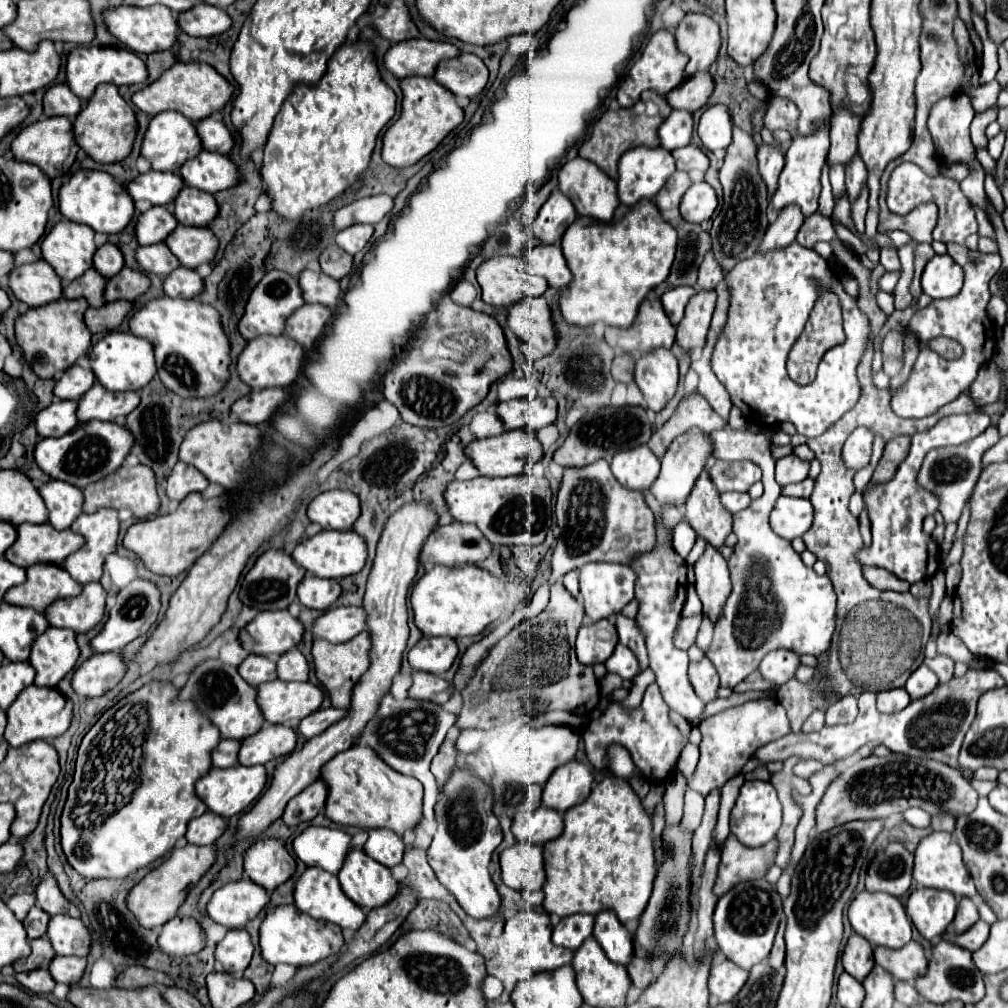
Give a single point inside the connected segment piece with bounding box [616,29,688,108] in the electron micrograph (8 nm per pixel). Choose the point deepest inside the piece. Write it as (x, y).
(661, 67)

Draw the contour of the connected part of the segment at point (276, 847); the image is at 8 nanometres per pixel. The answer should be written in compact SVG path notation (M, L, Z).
M260 839L244 853L244 871L254 883L274 891L292 877L296 861L278 839Z

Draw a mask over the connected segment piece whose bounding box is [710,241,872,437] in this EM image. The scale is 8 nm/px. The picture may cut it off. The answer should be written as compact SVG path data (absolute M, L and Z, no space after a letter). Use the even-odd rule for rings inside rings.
M796 241L788 245L788 247L784 247L784 249L772 249L772 251L766 251L766 253L758 251L756 257L750 257L750 259L746 259L746 261L740 261L740 265L736 265L736 269L732 269L732 271L726 275L726 285L728 285L728 293L730 293L730 307L728 307L728 311L726 311L728 319L726 319L726 325L724 325L724 329L722 329L722 333L720 333L718 341L716 341L716 345L714 345L712 363L710 363L710 365L712 365L712 371L714 371L716 377L718 377L718 381L728 389L732 403L744 411L744 417L746 417L748 421L752 421L752 423L756 423L756 425L760 423L760 425L764 425L764 427L766 427L766 425L776 425L776 423L782 423L782 421L790 421L790 423L796 427L796 431L798 431L800 435L818 437L818 433L824 433L824 431L826 431L830 425L834 425L846 411L850 411L850 409L856 405L861 394L857 379L857 366L860 363L860 359L862 359L862 355L864 355L864 351L866 351L866 345L868 345L868 339L870 339L870 331L872 331L872 329L870 329L870 323L868 323L868 317L864 315L864 311L858 309L856 297L852 297L844 291L840 279L829 270L826 261L814 249L804 248ZM810 277L822 279L824 283L820 283L820 285L826 285L828 289L832 289L832 291L840 297L846 340L842 345L836 345L836 347L832 347L830 351L826 351L826 355L822 357L822 361L820 361L820 365L818 365L818 375L816 375L816 379L814 379L810 385L798 385L798 383L794 383L794 381L788 377L788 373L786 373L786 359L788 359L788 353L790 353L790 349L792 349L792 343L800 337L800 333L802 333L802 329L804 329L804 325L806 325L806 321L808 321L808 315L810 315L810 311L812 311L812 305L814 305L816 289L814 289L814 283L810 283Z

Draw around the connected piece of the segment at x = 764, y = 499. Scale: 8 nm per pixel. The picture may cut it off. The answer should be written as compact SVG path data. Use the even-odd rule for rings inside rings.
M726 425L720 431L712 433L714 439L714 457L718 459L752 459L764 473L764 495L752 505L740 513L734 513L734 533L738 537L734 551L728 559L728 571L732 579L732 593L726 601L724 607L724 617L714 629L714 641L708 651L708 659L714 663L718 675L720 675L720 685L722 687L736 687L742 679L746 679L752 671L758 667L758 659L762 659L766 653L776 651L776 649L790 649L796 651L798 655L814 655L820 657L830 649L832 635L836 629L836 593L832 587L832 581L828 575L816 575L814 569L806 567L800 559L800 555L792 549L790 541L778 537L770 529L770 511L774 509L776 499L780 497L780 485L774 481L774 459L770 457L770 437L766 433L750 433L748 427L744 431L734 431L730 425Z

